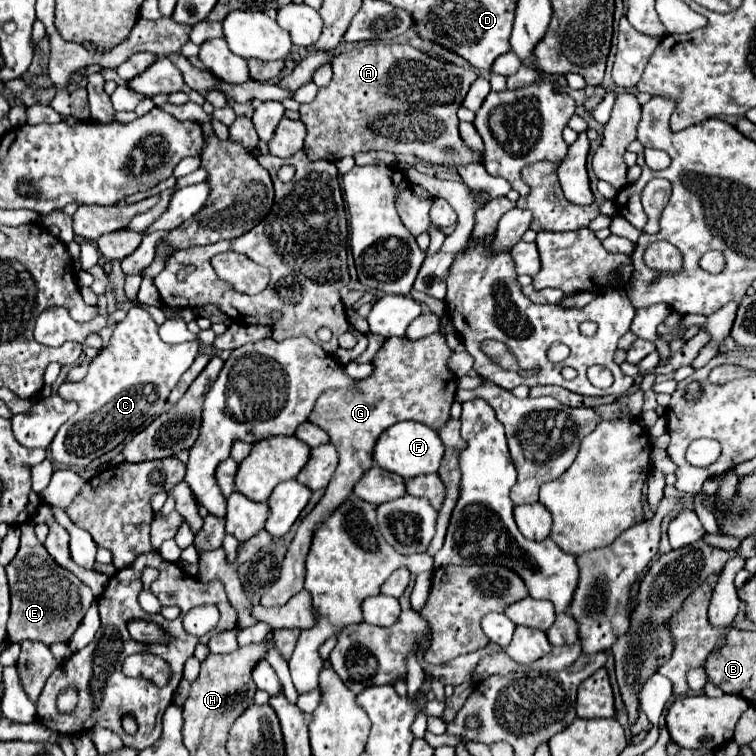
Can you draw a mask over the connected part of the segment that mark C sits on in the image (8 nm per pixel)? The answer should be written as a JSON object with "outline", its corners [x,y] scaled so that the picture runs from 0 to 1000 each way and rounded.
{"outline":[[[176,405],[165,423],[149,437],[139,460],[118,481],[115,497],[103,507],[83,507],[77,521],[99,529],[104,542],[91,553],[67,585],[67,603],[91,619],[110,622],[134,601],[157,590],[168,574],[197,563],[218,540],[224,519],[263,468],[263,452],[221,455],[208,442],[208,429],[197,413]]]}

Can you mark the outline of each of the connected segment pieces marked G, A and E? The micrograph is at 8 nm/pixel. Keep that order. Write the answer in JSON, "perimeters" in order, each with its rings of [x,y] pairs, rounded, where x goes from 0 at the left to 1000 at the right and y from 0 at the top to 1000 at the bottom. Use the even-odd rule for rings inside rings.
{"perimeters":[[[[570,442],[557,450],[541,450],[538,444],[528,447],[512,447],[504,458],[501,468],[496,471],[496,492],[475,505],[475,516],[438,516],[433,521],[425,521],[419,529],[409,558],[425,563],[438,577],[438,587],[448,595],[448,616],[440,627],[440,635],[435,638],[430,656],[422,661],[414,677],[409,677],[401,690],[393,698],[390,712],[382,720],[382,728],[377,733],[372,762],[358,775],[353,786],[345,788],[345,802],[374,802],[380,799],[398,778],[403,767],[403,738],[417,706],[417,698],[425,696],[425,690],[438,683],[440,675],[446,675],[467,651],[467,643],[475,638],[475,632],[493,616],[493,590],[507,569],[515,563],[546,556],[570,563],[573,569],[581,569],[589,563],[597,534],[602,529],[604,516],[604,500],[591,487],[591,474],[597,471],[594,458],[589,455],[586,442]]],[[[485,58],[480,63],[470,63],[464,69],[448,71],[438,79],[440,106],[433,116],[425,116],[419,130],[411,138],[398,138],[398,161],[406,167],[403,193],[406,209],[411,212],[435,212],[446,214],[456,206],[470,206],[470,217],[525,217],[522,204],[546,204],[570,217],[586,217],[597,222],[607,222],[623,214],[636,214],[636,201],[623,198],[607,180],[607,159],[604,146],[631,103],[626,93],[615,93],[610,87],[583,82],[570,77],[562,69],[554,69],[544,61],[530,58]],[[525,85],[525,127],[515,127],[515,95]]],[[[33,690],[28,696],[25,730],[7,754],[15,778],[15,815],[9,823],[9,841],[17,849],[41,844],[62,854],[73,849],[91,849],[112,810],[126,796],[126,788],[118,775],[112,775],[102,762],[81,751],[65,735],[44,704],[44,690]]]]}

